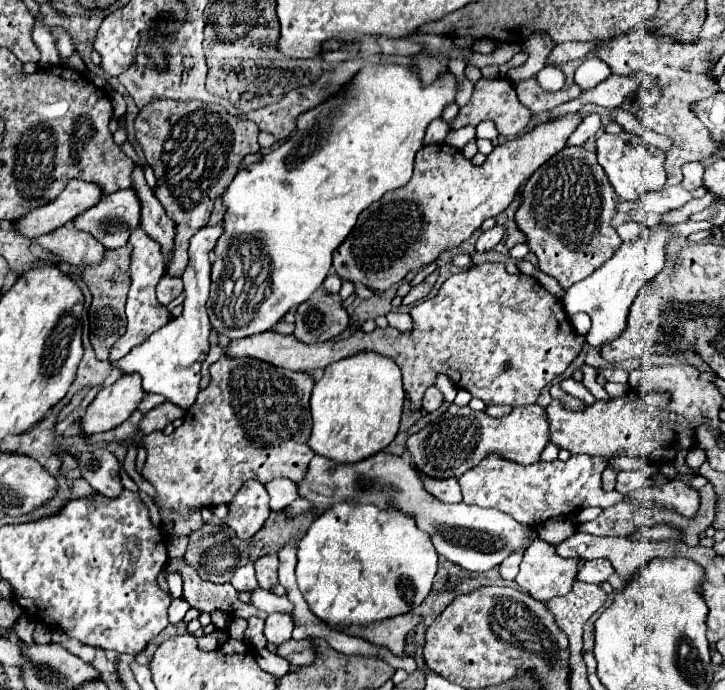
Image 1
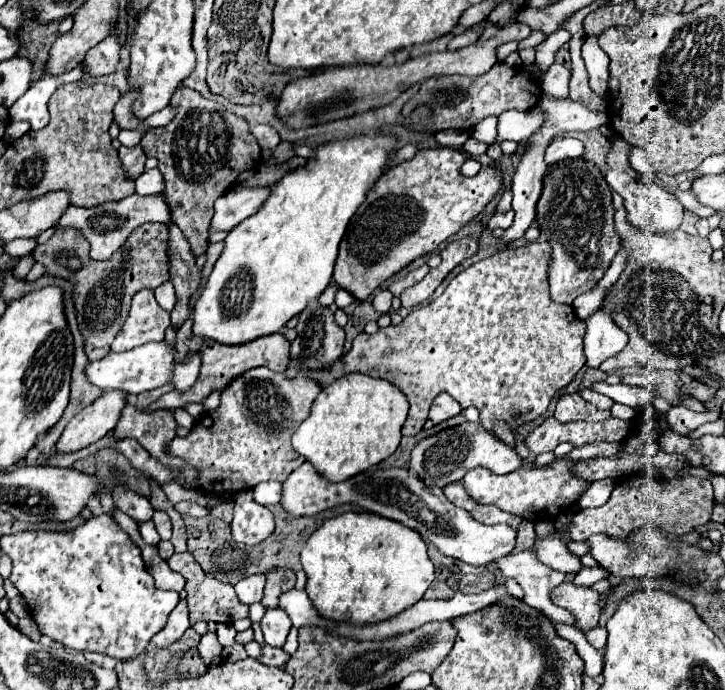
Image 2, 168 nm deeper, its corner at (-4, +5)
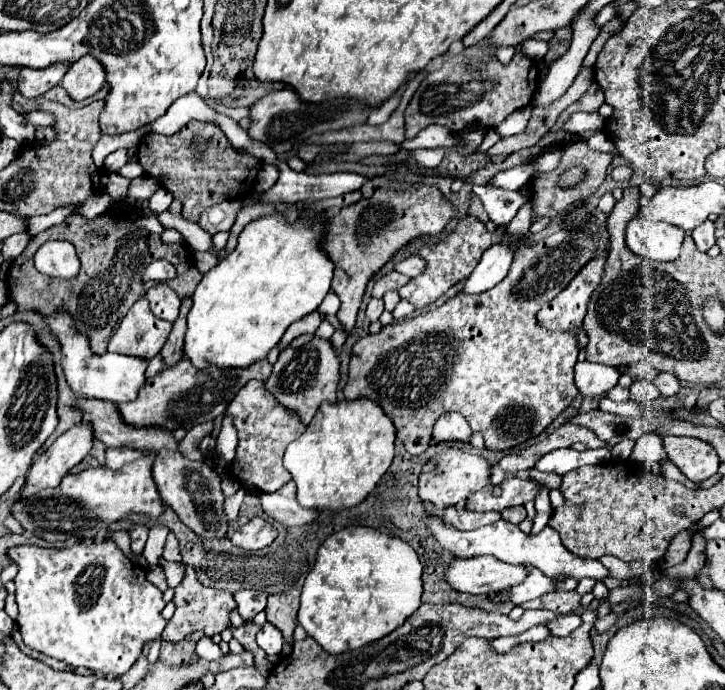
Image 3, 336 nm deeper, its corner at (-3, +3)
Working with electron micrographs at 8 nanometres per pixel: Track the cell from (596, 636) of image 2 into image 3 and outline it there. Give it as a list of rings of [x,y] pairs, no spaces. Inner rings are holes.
[[[478,556],[478,558],[454,558],[450,570],[446,572],[446,580],[454,590],[468,594],[486,594],[500,592],[514,584],[520,584],[528,576],[524,566],[506,564],[494,556]]]

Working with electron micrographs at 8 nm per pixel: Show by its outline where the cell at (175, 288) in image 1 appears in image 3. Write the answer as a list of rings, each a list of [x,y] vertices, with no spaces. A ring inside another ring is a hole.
[[[160,282],[156,286],[152,286],[146,294],[148,302],[150,302],[150,308],[154,312],[154,316],[162,318],[162,320],[168,320],[168,322],[174,322],[176,316],[178,316],[178,308],[180,308],[180,298],[176,296],[176,292]]]

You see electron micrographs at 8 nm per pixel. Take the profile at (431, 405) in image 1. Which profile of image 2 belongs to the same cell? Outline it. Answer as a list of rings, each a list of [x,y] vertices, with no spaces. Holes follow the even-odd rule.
[[[439,394],[439,398],[435,398],[431,412],[429,412],[429,420],[433,424],[441,424],[453,416],[461,414],[461,406],[449,396],[449,394]]]

